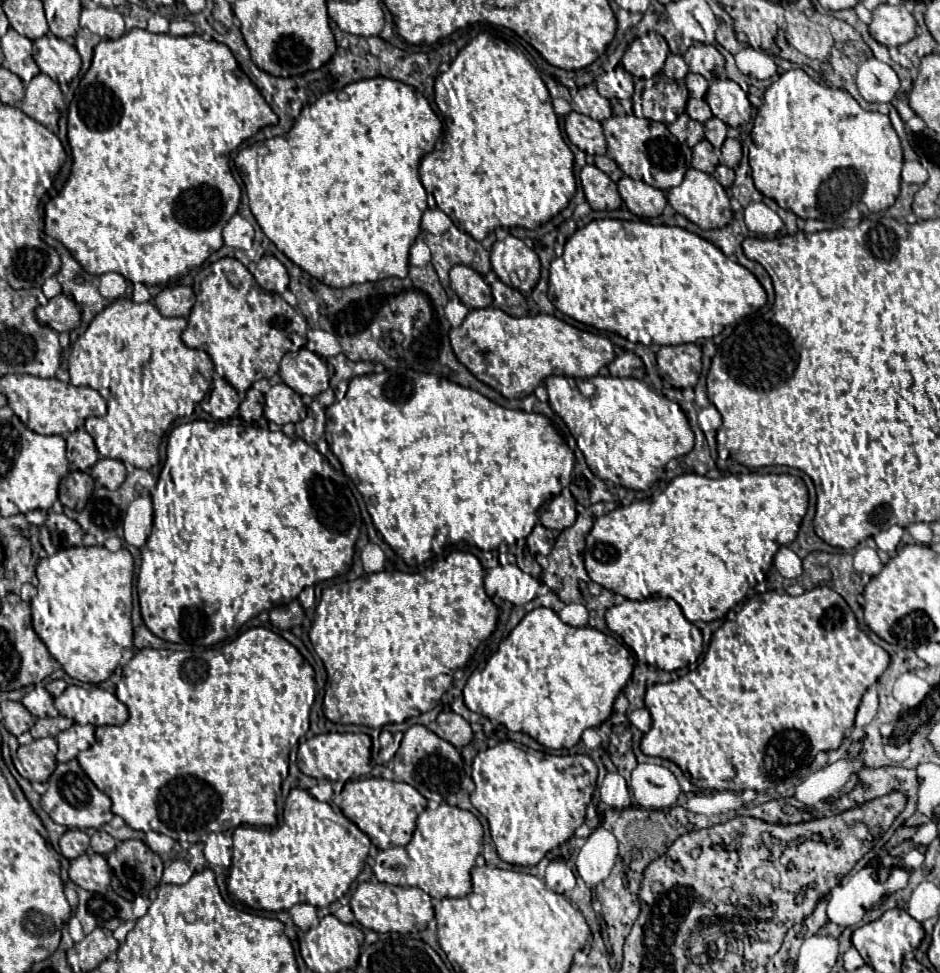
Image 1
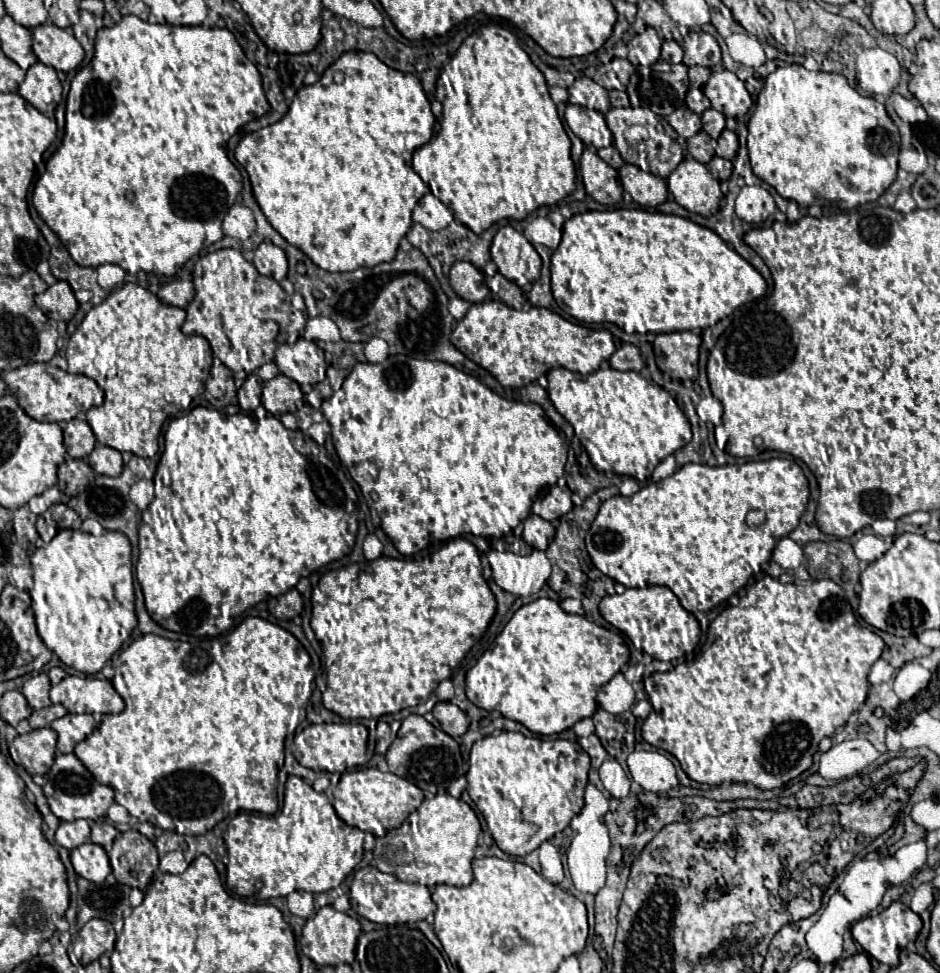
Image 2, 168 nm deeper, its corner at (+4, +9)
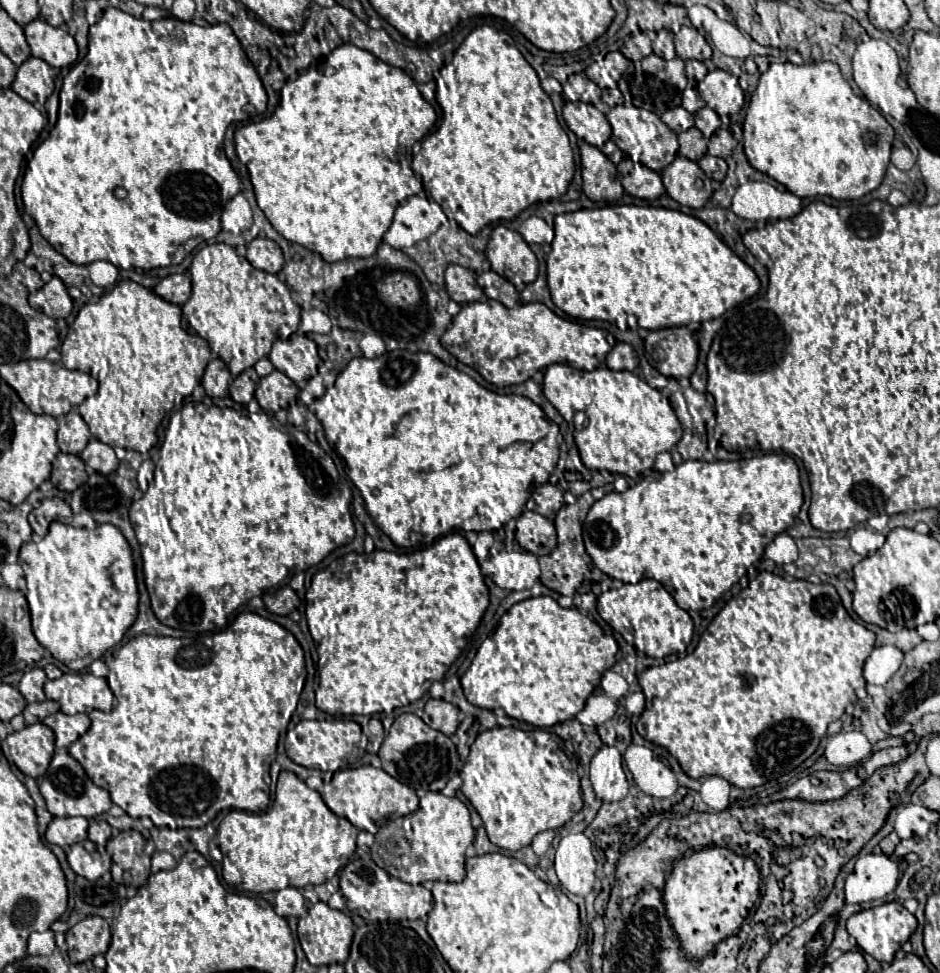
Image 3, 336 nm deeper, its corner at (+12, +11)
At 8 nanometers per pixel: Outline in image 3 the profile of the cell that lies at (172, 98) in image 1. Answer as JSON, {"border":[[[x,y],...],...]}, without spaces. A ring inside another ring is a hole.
{"border":[[[109,7],[105,9],[103,17],[91,25],[89,29],[89,51],[87,55],[73,65],[73,69],[63,79],[61,87],[61,105],[59,105],[59,119],[49,137],[35,149],[33,159],[29,161],[23,183],[21,183],[21,197],[25,211],[35,219],[41,235],[57,249],[57,253],[65,255],[75,265],[89,265],[93,261],[109,261],[119,269],[157,269],[177,265],[185,259],[191,251],[187,249],[191,243],[203,243],[213,239],[221,231],[221,209],[225,209],[227,201],[239,193],[239,177],[233,171],[231,163],[223,151],[224,136],[229,125],[233,122],[246,121],[255,115],[261,115],[267,109],[267,93],[263,83],[247,59],[245,51],[239,45],[239,39],[233,35],[229,25],[209,25],[201,27],[195,23],[183,23],[177,19],[159,19],[159,21],[145,21],[137,19],[121,9]],[[115,189],[125,189],[125,199],[115,197]]]}

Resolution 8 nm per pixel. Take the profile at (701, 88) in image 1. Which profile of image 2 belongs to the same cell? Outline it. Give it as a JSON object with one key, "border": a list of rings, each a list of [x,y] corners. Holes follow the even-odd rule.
{"border":[[[693,65],[689,67],[689,83],[691,87],[703,87],[709,79],[711,71],[707,67],[701,67],[701,65]]]}

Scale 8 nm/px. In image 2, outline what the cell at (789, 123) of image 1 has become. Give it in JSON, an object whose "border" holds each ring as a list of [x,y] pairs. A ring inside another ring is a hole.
{"border":[[[803,65],[777,67],[767,77],[747,127],[747,147],[753,173],[773,185],[781,197],[793,199],[801,207],[837,205],[841,209],[853,209],[879,199],[897,177],[901,137],[887,115],[885,105],[873,97],[859,95],[839,73],[813,73]]]}

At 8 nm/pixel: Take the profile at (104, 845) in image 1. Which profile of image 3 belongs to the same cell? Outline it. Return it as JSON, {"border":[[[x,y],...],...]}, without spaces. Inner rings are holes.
{"border":[[[91,819],[89,823],[89,839],[97,845],[105,845],[111,837],[111,827],[103,819]]]}

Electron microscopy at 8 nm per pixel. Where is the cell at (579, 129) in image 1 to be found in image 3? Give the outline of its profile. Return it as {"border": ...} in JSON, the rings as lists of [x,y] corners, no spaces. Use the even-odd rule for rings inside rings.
{"border":[[[567,101],[563,107],[563,119],[565,125],[589,145],[603,147],[603,143],[611,137],[611,125],[607,123],[605,115],[589,103]]]}

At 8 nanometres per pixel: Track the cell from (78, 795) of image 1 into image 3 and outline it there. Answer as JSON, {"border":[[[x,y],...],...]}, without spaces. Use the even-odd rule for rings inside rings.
{"border":[[[57,749],[55,751],[47,773],[41,777],[39,791],[41,791],[41,795],[43,795],[45,803],[47,803],[47,811],[53,817],[75,817],[75,815],[81,815],[81,817],[93,819],[93,817],[97,817],[101,813],[107,813],[109,807],[113,805],[109,793],[103,787],[97,787],[87,777],[83,767],[67,753],[67,749]]]}

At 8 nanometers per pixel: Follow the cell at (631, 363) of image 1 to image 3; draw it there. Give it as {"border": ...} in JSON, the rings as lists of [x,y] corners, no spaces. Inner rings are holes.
{"border":[[[617,343],[611,351],[609,351],[609,355],[607,355],[607,367],[609,369],[613,369],[613,371],[633,371],[637,365],[639,365],[639,361],[637,361],[637,355],[635,355],[635,351],[633,351],[633,347],[629,345],[629,343]]]}

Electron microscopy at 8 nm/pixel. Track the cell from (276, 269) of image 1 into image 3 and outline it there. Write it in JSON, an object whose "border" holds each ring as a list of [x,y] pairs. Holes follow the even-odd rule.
{"border":[[[255,237],[249,245],[247,245],[247,261],[261,271],[267,273],[279,273],[283,267],[283,253],[279,249],[279,245],[271,239],[265,237]]]}

